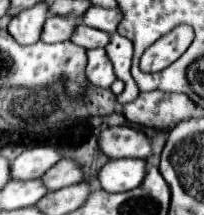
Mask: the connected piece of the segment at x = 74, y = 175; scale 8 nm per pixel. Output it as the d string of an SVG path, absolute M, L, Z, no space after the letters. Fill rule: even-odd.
M61 160L59 164L55 164L45 176L43 182L49 190L59 190L65 186L73 186L79 184L85 178L85 170L81 168L81 164L77 164L77 160Z

